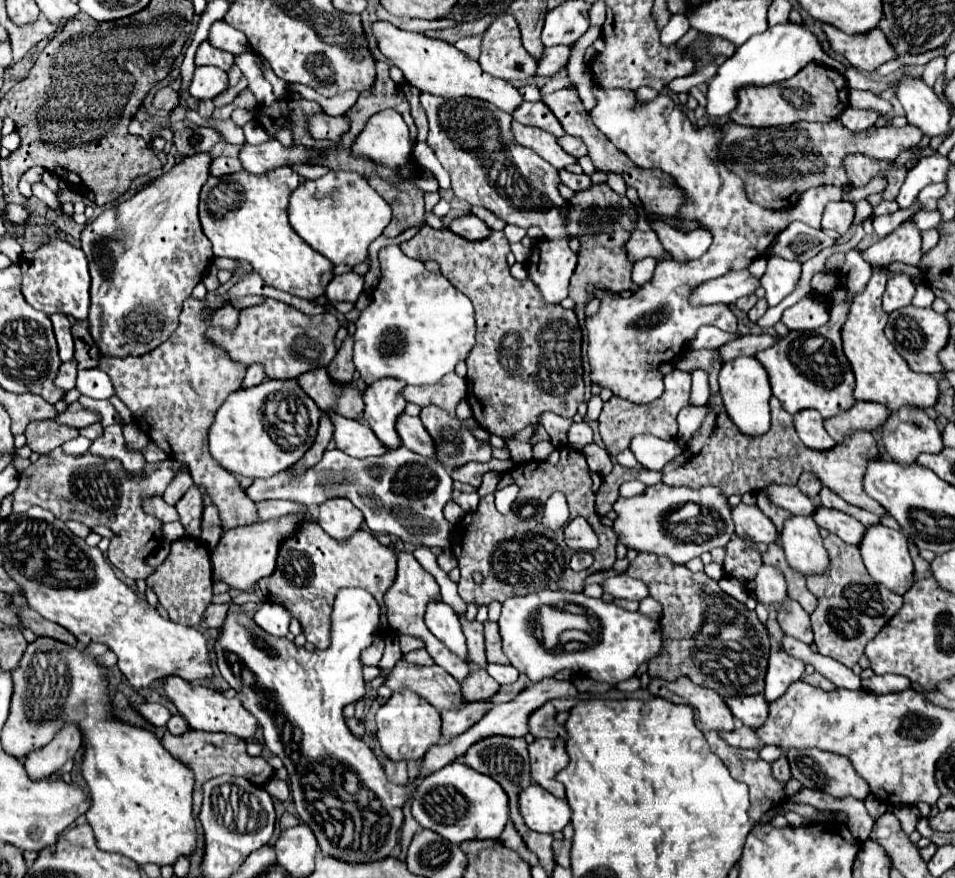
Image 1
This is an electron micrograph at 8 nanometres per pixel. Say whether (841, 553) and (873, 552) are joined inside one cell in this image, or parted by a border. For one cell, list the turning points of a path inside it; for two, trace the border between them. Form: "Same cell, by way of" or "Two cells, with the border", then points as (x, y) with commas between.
Two cells, with the border (859, 547), (864, 565), (867, 567), (867, 572), (871, 575), (871, 578), (875, 582), (880, 583), (880, 585), (887, 586), (889, 589)

